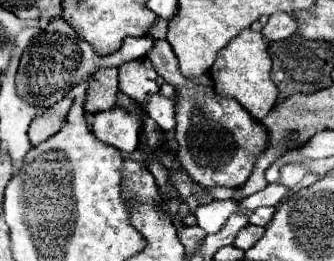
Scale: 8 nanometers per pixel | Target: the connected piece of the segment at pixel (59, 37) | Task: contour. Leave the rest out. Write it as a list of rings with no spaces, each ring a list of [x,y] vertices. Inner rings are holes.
[[[62,18],[56,20],[58,22],[50,22],[24,50],[16,74],[16,88],[20,98],[38,108],[54,106],[74,88],[74,84],[80,84],[82,80],[88,80],[96,72],[110,66],[106,58],[98,56],[86,42],[80,42],[70,24],[66,24]]]

